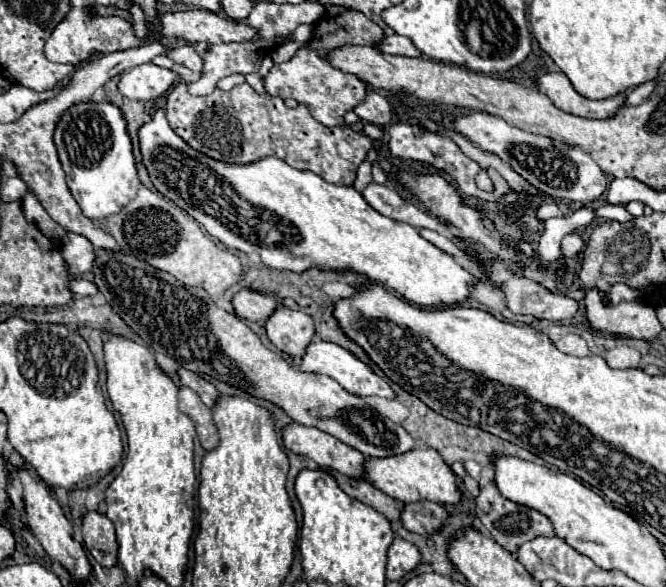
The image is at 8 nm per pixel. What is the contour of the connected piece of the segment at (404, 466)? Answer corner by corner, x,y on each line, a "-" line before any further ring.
411,449
407,453
391,455
391,457
365,457
363,479
401,503
427,499
443,505
445,503
455,505
461,499
461,493
455,487
455,479
457,479
455,473
447,467
439,451
435,449

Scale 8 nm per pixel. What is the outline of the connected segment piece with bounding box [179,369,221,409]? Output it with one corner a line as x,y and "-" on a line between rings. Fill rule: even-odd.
179,369
179,379
181,379
181,385
193,389
193,391
201,397
201,401
203,401
209,409
213,409
213,405
217,403
219,395
221,395
221,393
215,389
215,385
211,385
211,383
205,381
201,375
197,375
197,373
193,373
193,371
187,371
187,369

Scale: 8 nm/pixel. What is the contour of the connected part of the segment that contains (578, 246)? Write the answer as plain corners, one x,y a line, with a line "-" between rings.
575,233
567,235
567,237
563,239
563,243
561,243
561,255
563,255
565,259
575,257
581,249
583,249
583,239
581,239
579,235
575,235

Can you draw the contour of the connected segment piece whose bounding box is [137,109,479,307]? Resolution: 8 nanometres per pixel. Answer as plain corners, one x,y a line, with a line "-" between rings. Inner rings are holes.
157,109
155,115
143,123
143,127
139,127
137,135
143,157
141,161
151,177
153,187
175,205
185,209
211,237
219,239
227,249
237,249
247,255
257,253
267,267
295,273
303,273
311,265
333,271
353,269
355,273
397,291
401,297
421,307
463,303
469,299
467,287
479,281
467,269
457,265
447,253
425,241
415,227
379,215
353,187
325,183
319,175
295,169
277,157
263,157
245,165
215,161
189,147
169,127
163,109

